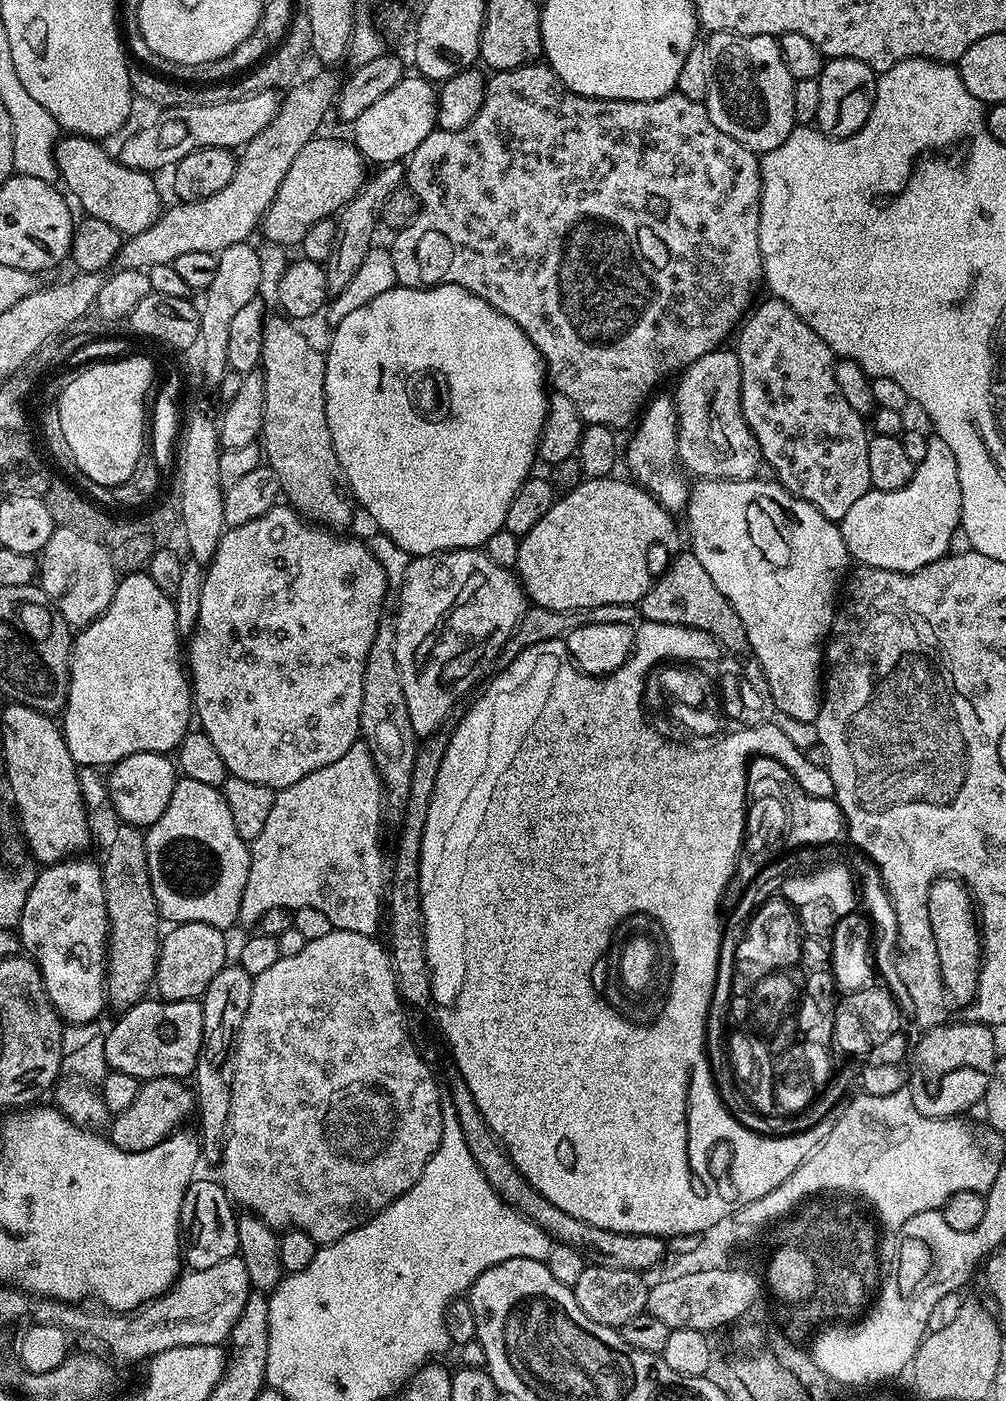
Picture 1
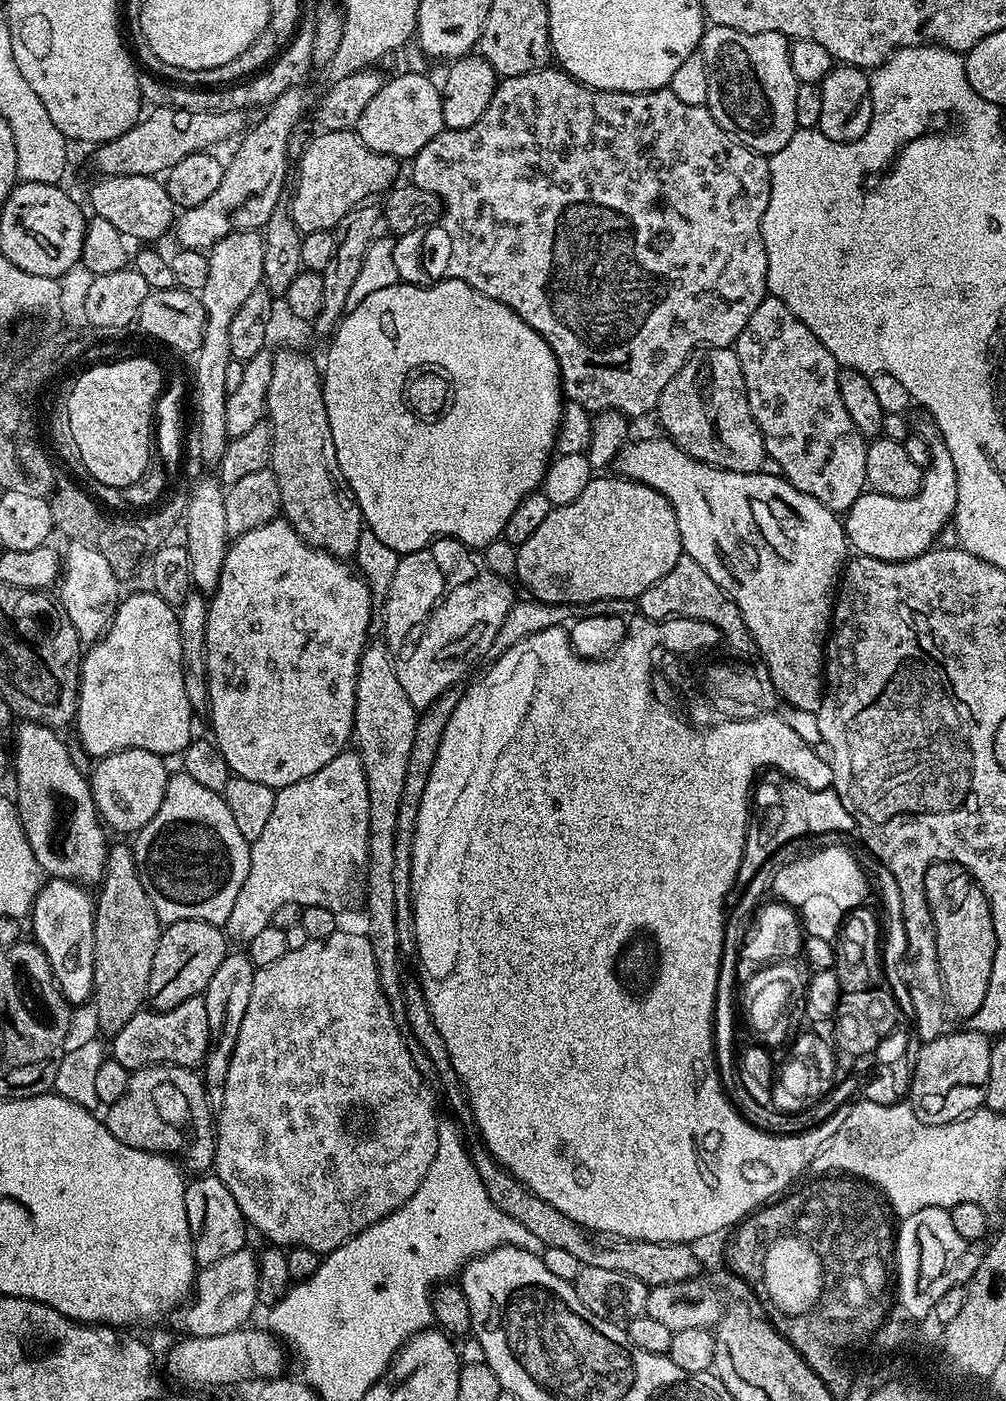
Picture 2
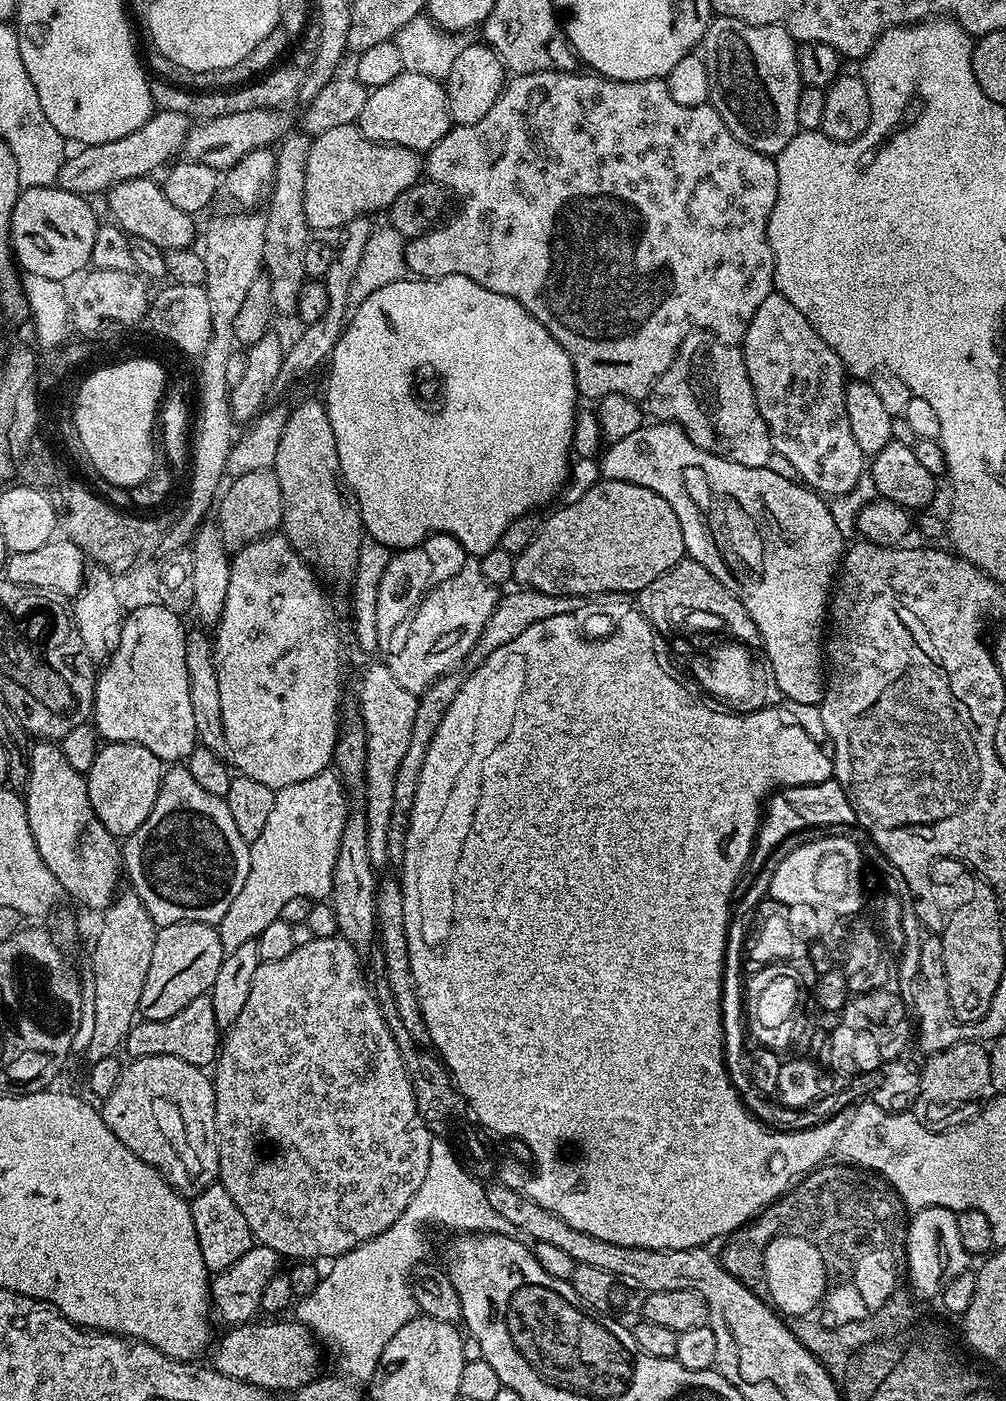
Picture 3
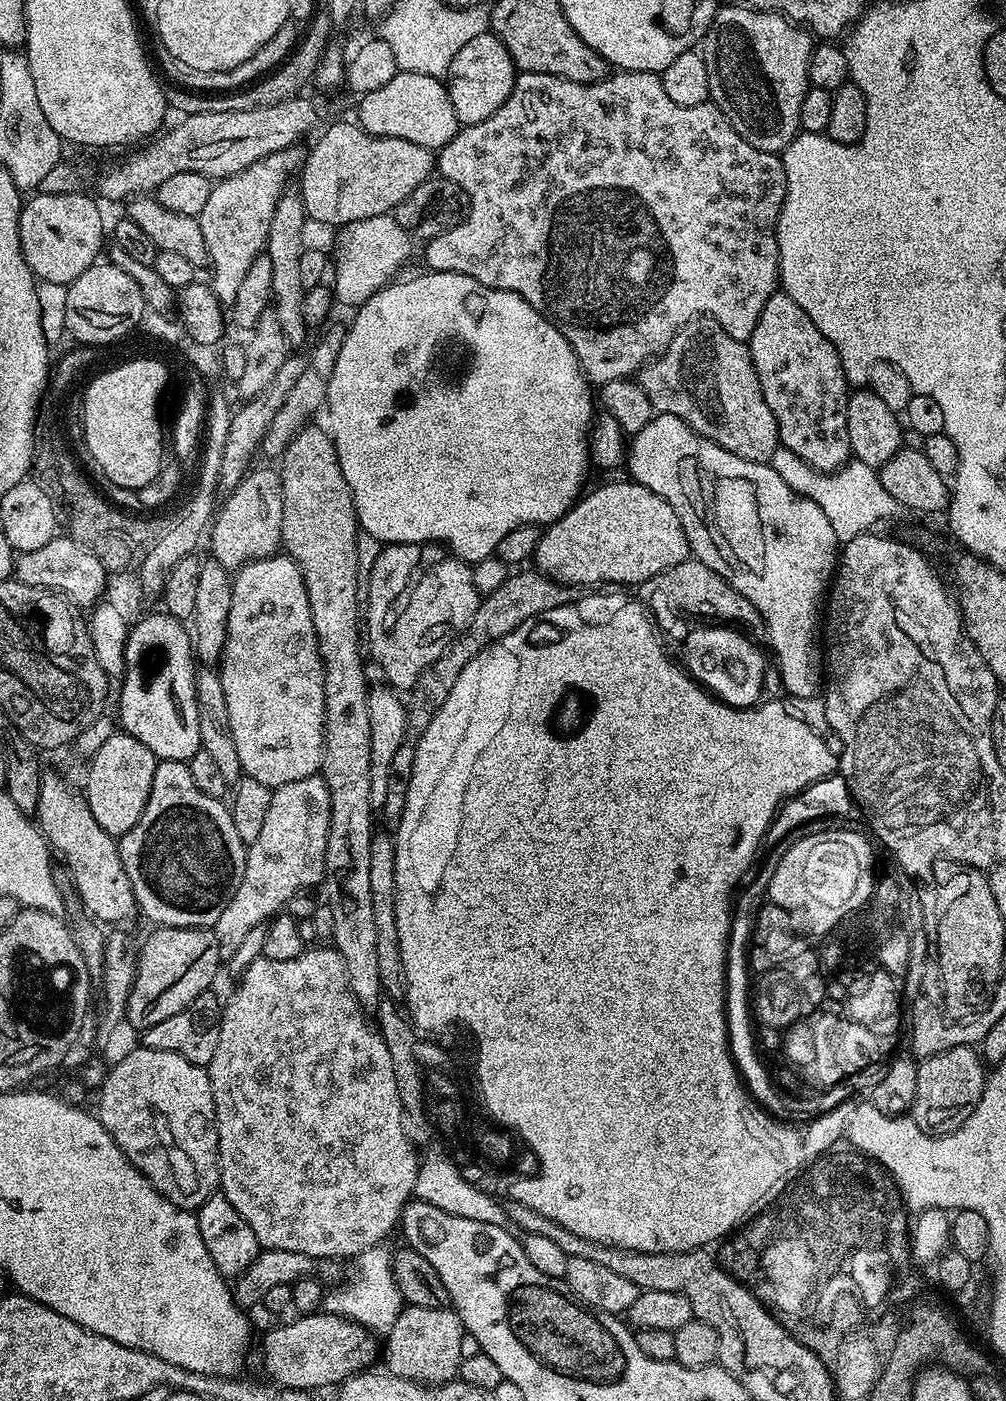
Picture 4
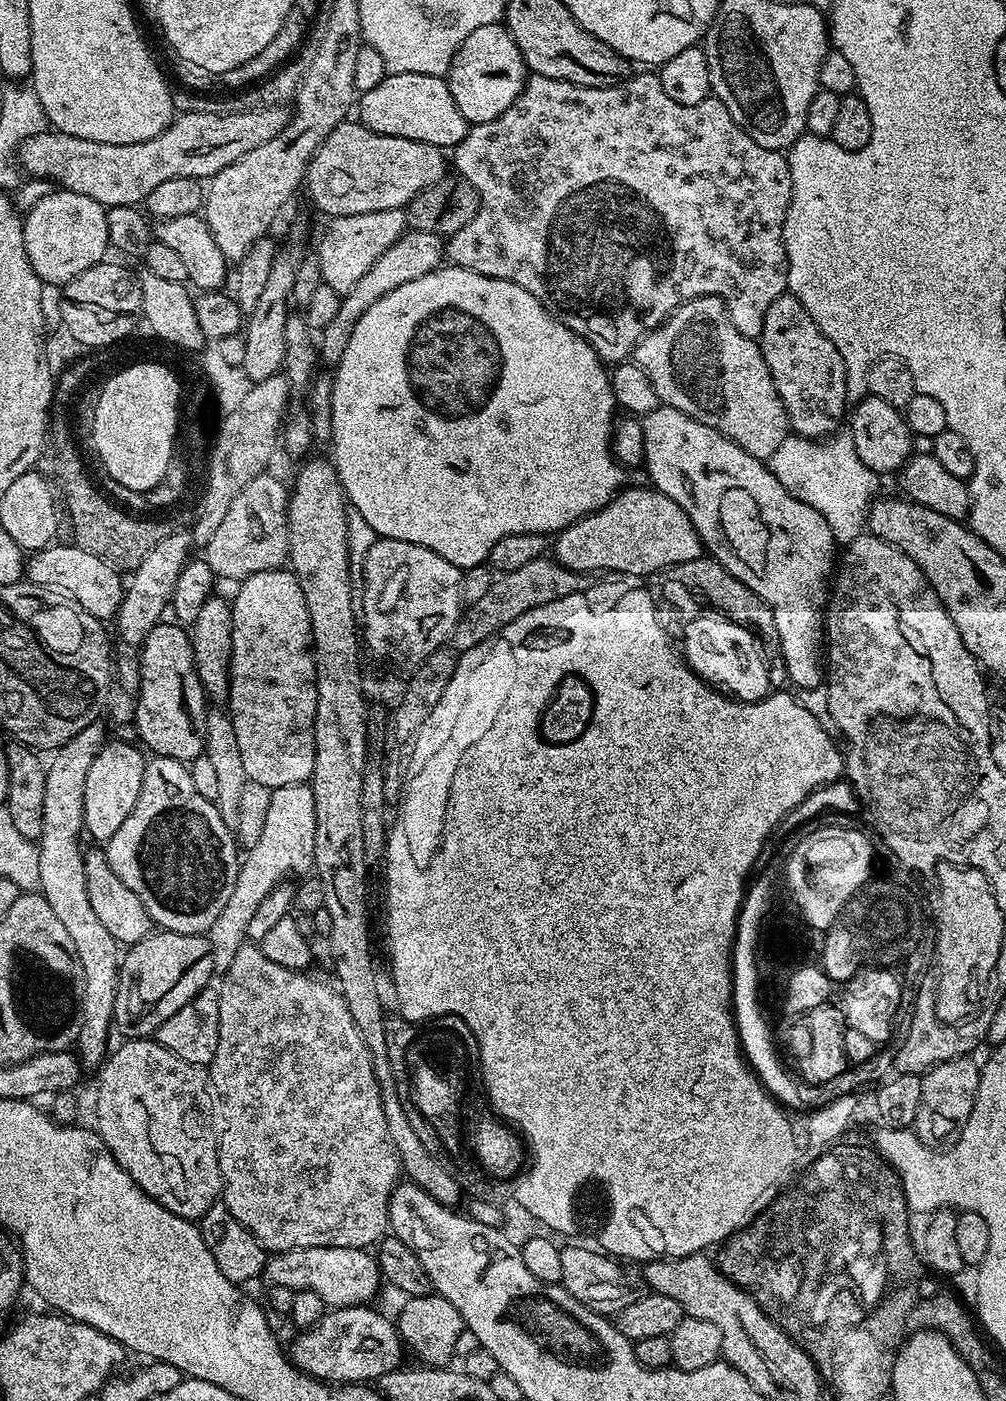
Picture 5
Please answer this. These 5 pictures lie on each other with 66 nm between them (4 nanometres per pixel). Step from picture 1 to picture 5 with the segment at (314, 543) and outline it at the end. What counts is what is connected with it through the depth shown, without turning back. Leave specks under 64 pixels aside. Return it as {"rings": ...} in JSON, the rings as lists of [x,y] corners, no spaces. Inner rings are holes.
{"rings":[[[283,567],[259,572],[239,581],[236,597],[231,597],[232,605],[232,683],[229,685],[229,696],[226,701],[230,713],[235,737],[238,738],[239,751],[242,753],[243,769],[248,779],[262,782],[267,788],[281,788],[291,784],[302,784],[311,781],[314,770],[314,714],[316,713],[316,667],[312,653],[312,627],[310,614],[306,610],[306,598],[302,594],[302,586],[296,580],[296,573]]]}

